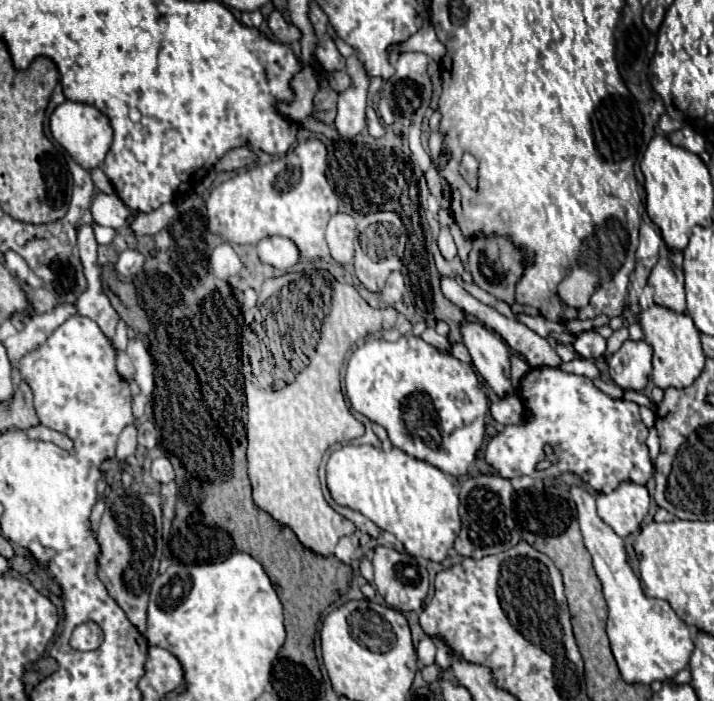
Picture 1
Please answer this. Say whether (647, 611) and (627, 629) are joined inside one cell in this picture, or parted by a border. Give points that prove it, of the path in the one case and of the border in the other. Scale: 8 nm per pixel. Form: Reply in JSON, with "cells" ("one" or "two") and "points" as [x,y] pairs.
{"cells":"one","points":[[636,617]]}

